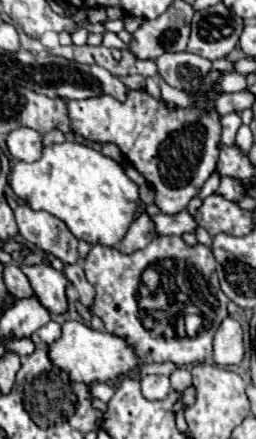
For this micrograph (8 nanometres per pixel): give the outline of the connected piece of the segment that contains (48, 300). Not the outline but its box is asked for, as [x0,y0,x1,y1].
[20,264,68,314]

